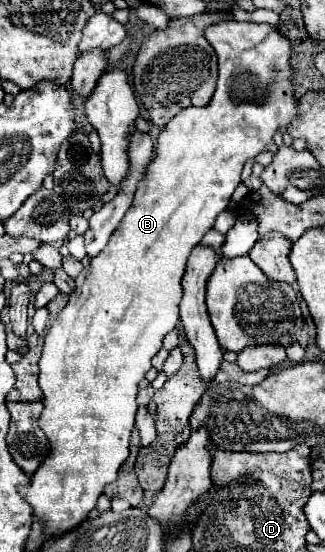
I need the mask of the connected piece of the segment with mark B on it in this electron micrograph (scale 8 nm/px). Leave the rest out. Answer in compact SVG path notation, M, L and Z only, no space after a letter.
M224 20L224 22L212 24L212 26L206 28L204 36L206 36L206 40L210 42L210 46L214 48L214 52L218 56L218 84L216 84L216 92L214 92L210 104L204 106L204 108L190 106L190 108L180 110L160 130L160 134L156 138L156 144L154 144L154 158L148 164L144 178L138 182L132 206L128 208L128 212L122 218L120 226L110 236L110 242L106 244L106 248L96 258L92 258L90 270L82 270L82 274L76 278L76 290L70 294L68 304L60 310L58 318L52 322L52 326L50 326L50 330L48 330L48 334L44 338L44 348L42 348L42 356L40 356L40 388L44 392L44 410L42 410L42 416L40 416L40 428L42 428L42 432L50 440L50 456L42 462L38 472L32 474L30 486L22 488L22 496L32 504L34 516L40 518L46 524L50 536L56 536L60 532L68 532L68 528L74 528L82 520L86 520L88 512L96 506L96 500L102 494L104 486L108 482L116 480L118 468L128 458L130 432L134 428L134 416L136 416L136 408L138 408L138 404L136 404L138 382L152 368L150 360L162 348L164 336L178 326L178 304L180 304L180 298L182 298L180 280L182 280L182 276L186 272L186 260L188 260L192 248L214 226L216 216L228 208L230 196L236 190L236 186L240 184L240 172L242 172L244 164L248 160L254 160L260 152L266 152L268 144L274 138L274 134L276 132L286 132L288 124L292 124L294 120L300 118L300 114L298 114L298 96L294 94L294 86L292 86L292 76L294 76L294 68L290 64L292 62L292 46L290 46L290 40L286 40L286 36L280 36L280 32L274 26L270 26L270 24L238 22L238 20L230 20L230 22Z

